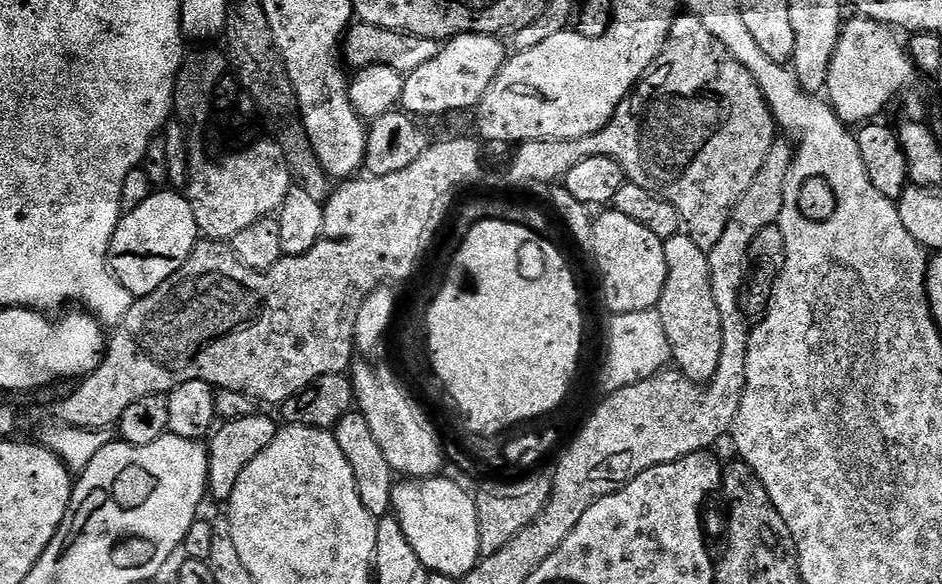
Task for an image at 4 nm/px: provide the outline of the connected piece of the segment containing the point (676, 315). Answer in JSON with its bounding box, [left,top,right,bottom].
[658,234,722,384]

